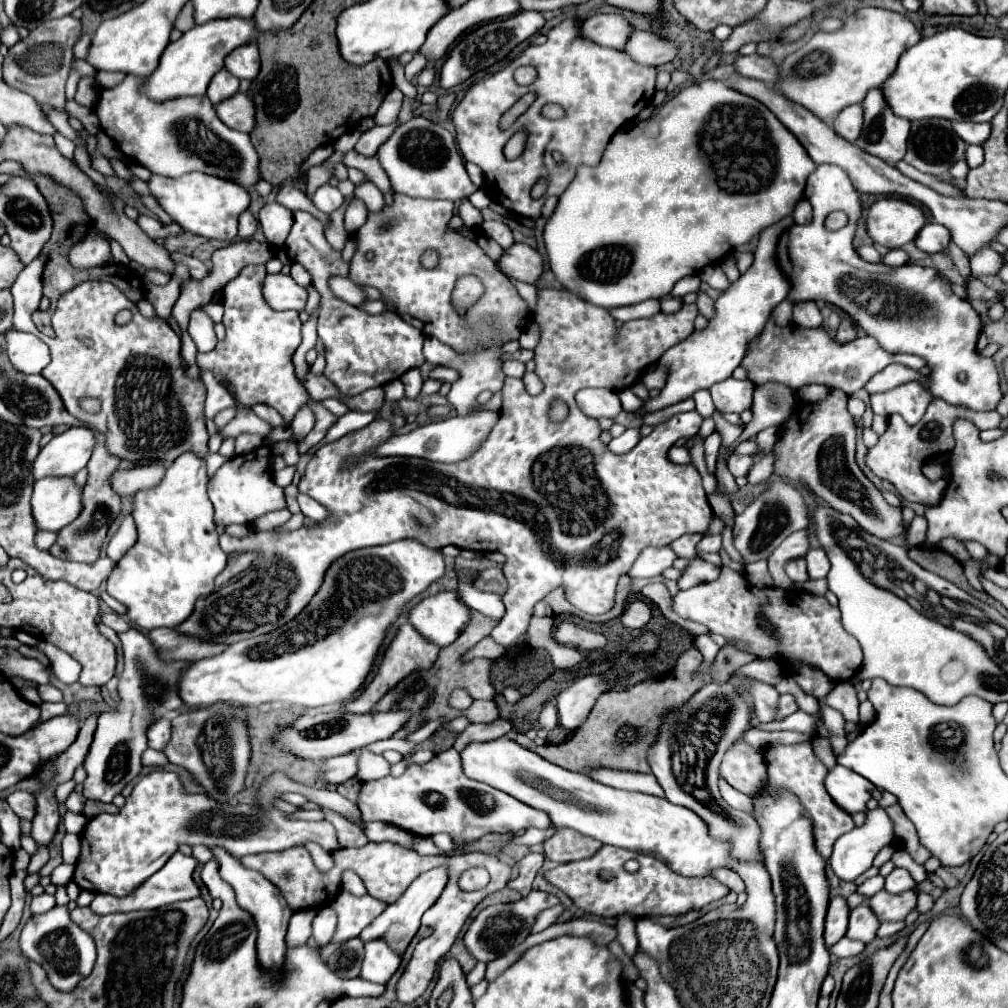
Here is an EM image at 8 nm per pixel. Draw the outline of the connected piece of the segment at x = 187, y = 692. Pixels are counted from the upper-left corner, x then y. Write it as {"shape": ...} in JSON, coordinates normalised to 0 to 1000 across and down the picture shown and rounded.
{"shape":[[[393,537],[393,539],[385,539],[385,541],[377,541],[377,543],[363,543],[363,545],[355,545],[355,547],[349,547],[349,549],[343,549],[339,553],[335,553],[323,566],[321,570],[321,576],[315,584],[315,588],[310,592],[310,596],[290,614],[286,616],[284,620],[280,620],[278,624],[274,626],[268,626],[264,630],[256,630],[256,632],[248,632],[244,636],[238,636],[238,638],[232,638],[228,640],[220,650],[214,650],[214,652],[208,652],[208,654],[200,654],[200,656],[194,656],[190,658],[183,668],[181,668],[181,674],[179,674],[179,691],[181,695],[185,695],[187,701],[194,703],[194,701],[206,701],[206,699],[212,699],[214,695],[228,695],[230,699],[242,699],[242,701],[256,701],[260,697],[286,697],[286,699],[302,699],[302,701],[317,701],[317,699],[329,699],[329,697],[345,697],[351,693],[351,688],[359,682],[359,678],[363,676],[369,660],[371,660],[371,654],[375,650],[375,644],[383,632],[383,626],[385,622],[397,612],[401,600],[411,594],[413,590],[417,590],[419,586],[425,584],[425,580],[433,574],[437,574],[440,570],[440,555],[438,555],[438,549],[437,547],[427,547],[423,545],[421,541],[415,541],[415,537]]]}

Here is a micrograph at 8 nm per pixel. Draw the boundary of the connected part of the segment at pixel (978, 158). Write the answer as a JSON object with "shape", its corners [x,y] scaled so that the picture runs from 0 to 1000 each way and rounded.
{"shape":[[[960,144],[960,148],[958,148],[958,160],[960,160],[960,166],[974,164],[974,160],[976,160],[974,146],[972,144]]]}

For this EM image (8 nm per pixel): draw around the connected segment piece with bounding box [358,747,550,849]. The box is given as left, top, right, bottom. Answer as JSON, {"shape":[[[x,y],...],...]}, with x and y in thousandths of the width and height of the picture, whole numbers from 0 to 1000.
{"shape":[[[450,741],[431,749],[425,757],[407,759],[397,771],[385,769],[361,777],[355,791],[355,803],[361,814],[379,814],[411,824],[440,824],[456,842],[484,826],[514,826],[524,820],[546,820],[546,811],[540,805],[482,777],[464,773],[456,763],[454,745]]]}

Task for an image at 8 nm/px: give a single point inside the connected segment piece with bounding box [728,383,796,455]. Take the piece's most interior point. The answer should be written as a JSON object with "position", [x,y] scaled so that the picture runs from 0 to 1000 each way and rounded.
{"position":[767,400]}

